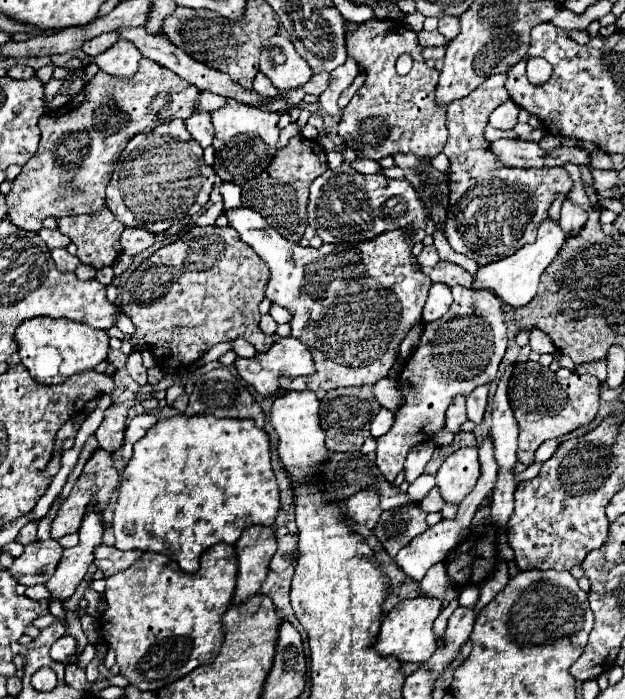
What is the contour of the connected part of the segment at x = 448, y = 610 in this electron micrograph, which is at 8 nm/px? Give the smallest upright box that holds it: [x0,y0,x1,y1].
[433,599,459,636]

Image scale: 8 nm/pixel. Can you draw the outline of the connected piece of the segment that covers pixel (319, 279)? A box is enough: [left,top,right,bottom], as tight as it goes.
[225,208,431,398]

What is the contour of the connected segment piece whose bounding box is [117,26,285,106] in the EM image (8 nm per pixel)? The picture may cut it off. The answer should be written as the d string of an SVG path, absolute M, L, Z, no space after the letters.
M137 26L137 28L119 28L117 34L119 34L121 38L125 38L125 40L131 40L131 42L141 50L141 54L143 54L145 58L155 60L155 62L159 62L161 66L173 70L177 76L181 76L181 78L187 80L189 84L195 84L199 90L209 90L209 92L215 92L215 94L225 96L225 98L235 98L235 100L243 102L243 104L249 104L249 106L265 106L265 104L269 104L269 102L273 102L273 100L285 98L285 92L283 92L283 94L277 94L277 96L273 96L273 98L269 98L269 96L259 96L255 90L245 90L245 88L241 88L241 86L239 86L235 80L231 80L231 76L227 76L225 72L217 72L215 68L209 68L209 66L205 66L205 64L193 60L193 58L191 58L189 54L185 54L181 48L173 46L173 42L171 42L165 34L153 36L153 32L149 32L145 26Z

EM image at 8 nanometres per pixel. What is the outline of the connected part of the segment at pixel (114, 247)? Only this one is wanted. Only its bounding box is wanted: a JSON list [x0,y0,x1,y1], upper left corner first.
[59,208,123,268]

